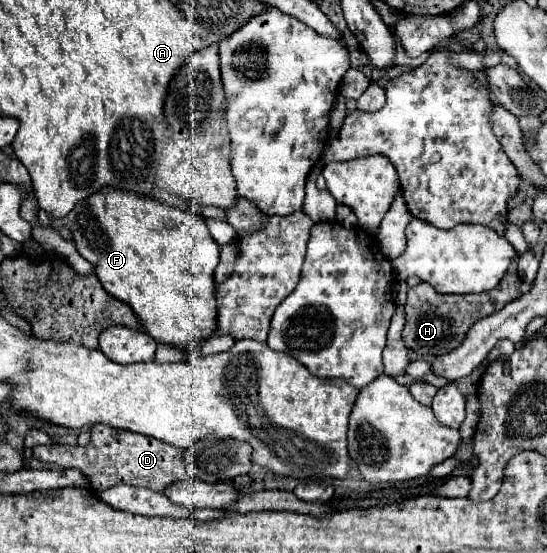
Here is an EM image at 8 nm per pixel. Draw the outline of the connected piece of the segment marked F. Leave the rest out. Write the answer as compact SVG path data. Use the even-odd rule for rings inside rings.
M109 187L91 195L85 203L77 203L61 223L71 229L77 251L95 267L95 275L103 289L133 309L147 335L151 335L157 343L181 349L189 355L199 355L203 341L213 337L217 331L213 273L219 263L219 245L213 241L203 219L155 199L123 195L123 191Z

